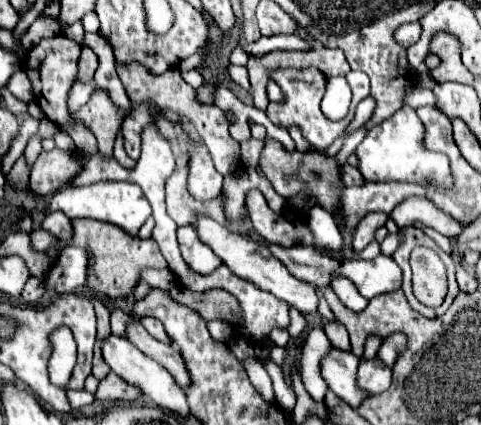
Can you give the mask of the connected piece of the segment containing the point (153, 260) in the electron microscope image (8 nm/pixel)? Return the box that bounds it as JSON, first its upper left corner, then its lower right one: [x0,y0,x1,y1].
[73,220,167,298]

